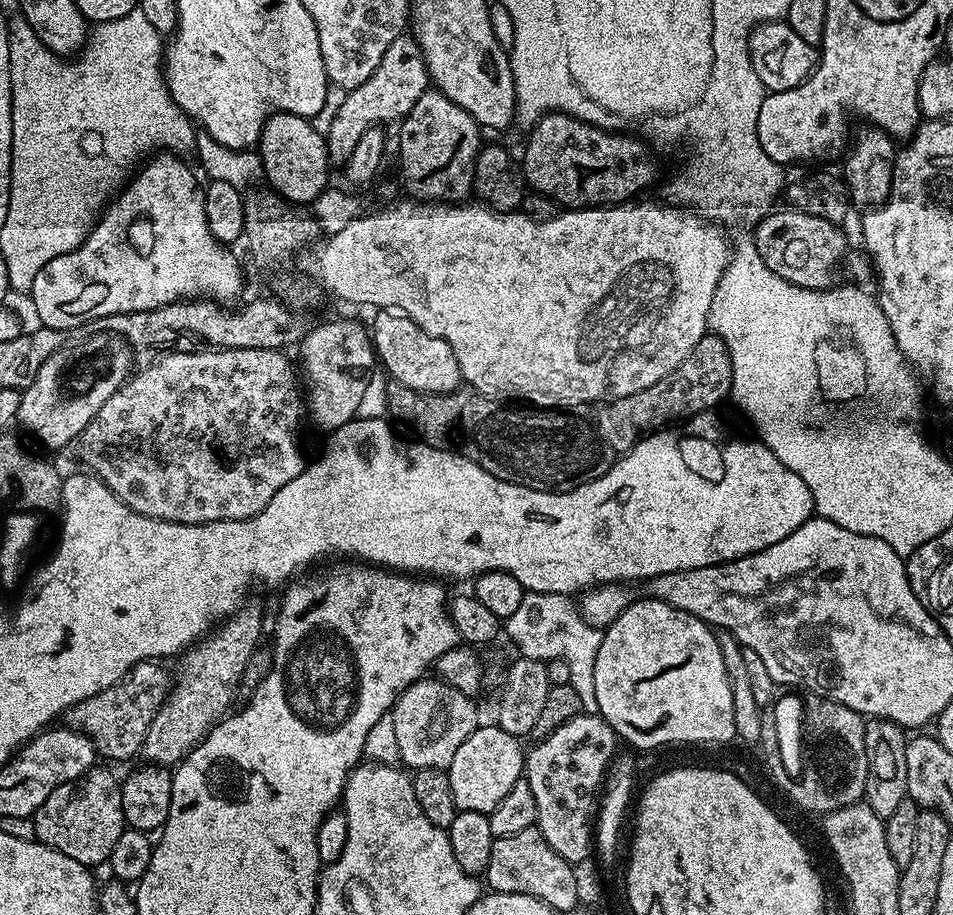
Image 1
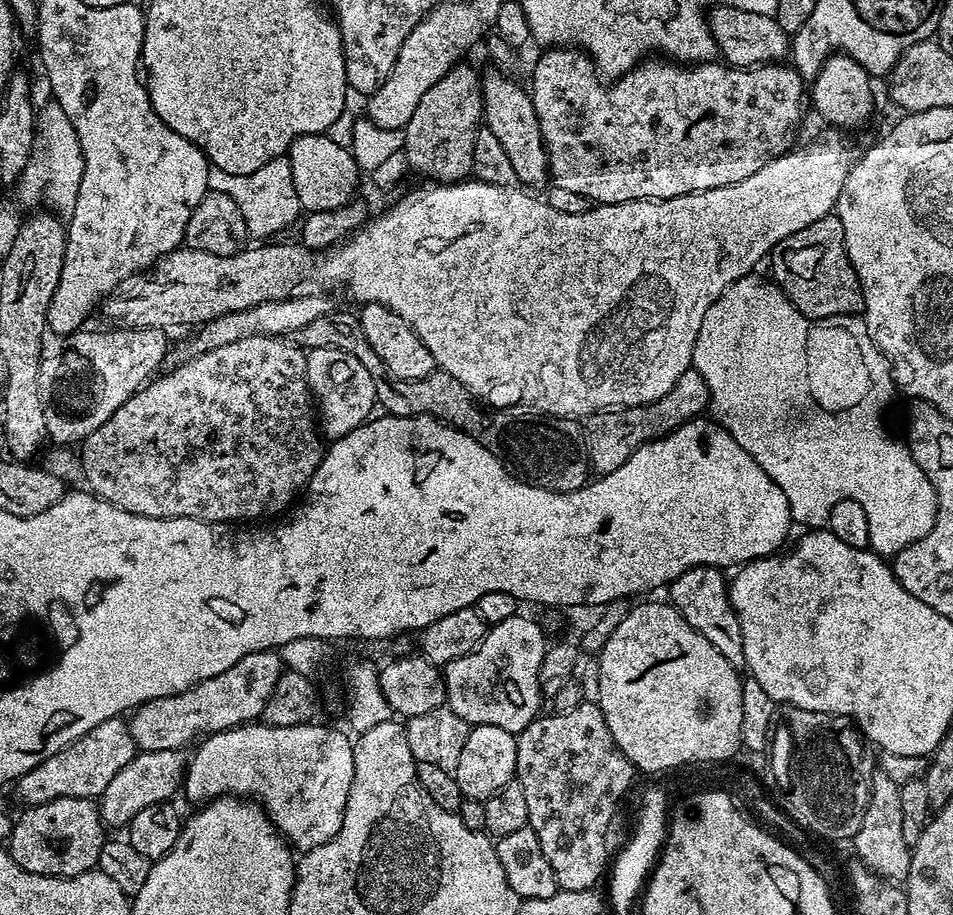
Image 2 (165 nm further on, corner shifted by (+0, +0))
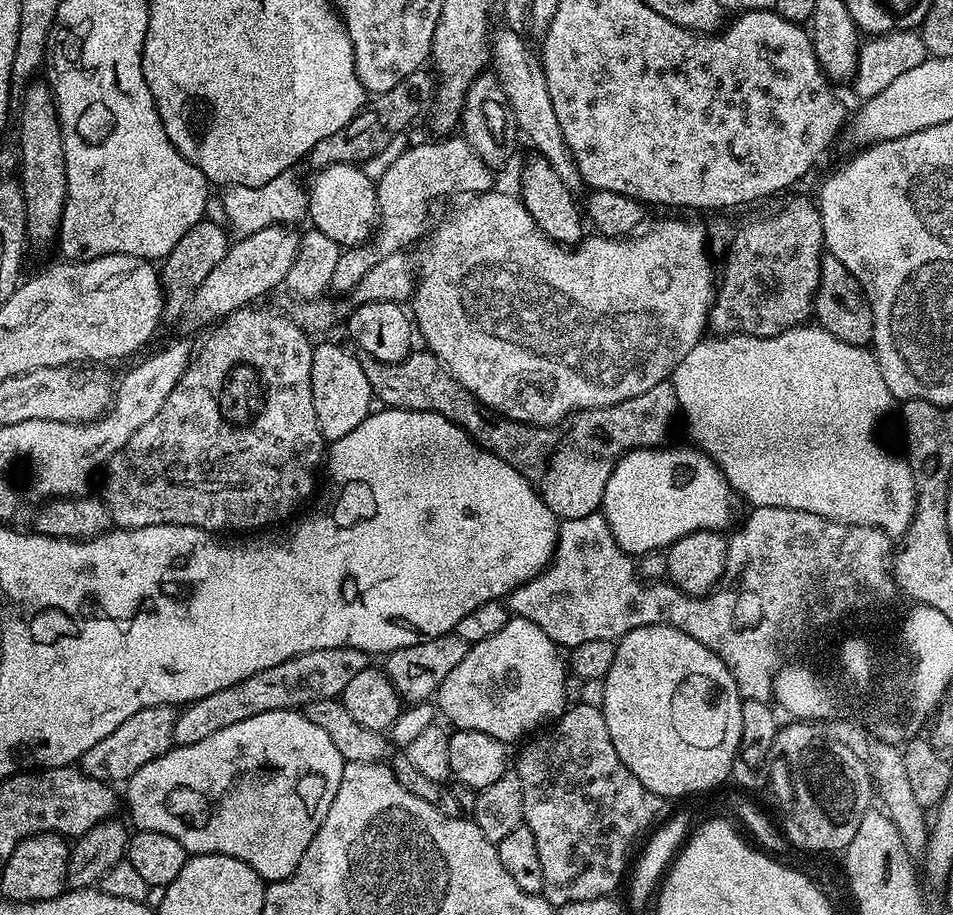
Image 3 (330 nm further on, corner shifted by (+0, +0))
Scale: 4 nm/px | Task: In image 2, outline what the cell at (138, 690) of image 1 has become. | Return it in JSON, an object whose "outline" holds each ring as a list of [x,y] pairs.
{"outline":[[[279,651],[255,652],[234,662],[230,670],[214,674],[214,678],[206,678],[193,688],[170,694],[166,698],[147,700],[137,706],[130,716],[132,737],[137,749],[142,752],[183,749],[184,744],[191,745],[205,734],[224,732],[239,724],[259,721],[266,704],[275,694],[281,671]]]}

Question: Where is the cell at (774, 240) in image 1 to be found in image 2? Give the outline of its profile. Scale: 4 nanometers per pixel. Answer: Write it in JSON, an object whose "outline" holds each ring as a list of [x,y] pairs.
{"outline":[[[829,214],[806,226],[806,230],[798,230],[798,234],[790,234],[772,252],[771,279],[775,281],[781,292],[787,296],[788,301],[810,320],[828,320],[832,316],[855,316],[864,311],[864,291],[860,285],[858,274],[848,257],[842,222],[835,214]]]}

